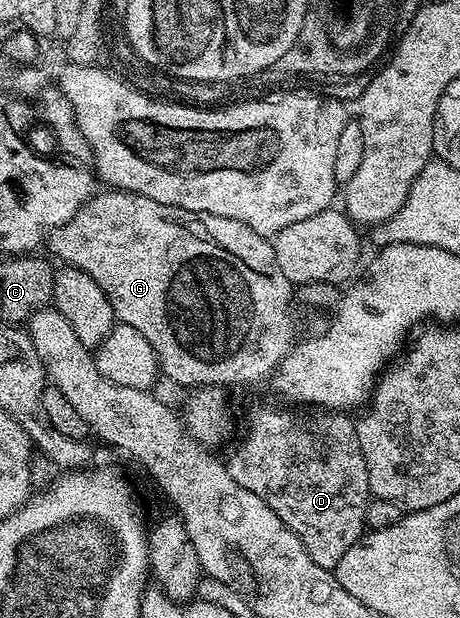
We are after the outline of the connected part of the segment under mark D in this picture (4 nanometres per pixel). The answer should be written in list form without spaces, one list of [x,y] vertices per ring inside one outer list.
[[[262,405],[251,411],[246,438],[228,457],[228,468],[240,487],[260,495],[280,515],[304,543],[312,563],[332,571],[344,559],[344,551],[357,543],[367,528],[366,509],[372,494],[358,442],[358,426],[342,411],[286,408],[290,409]]]

